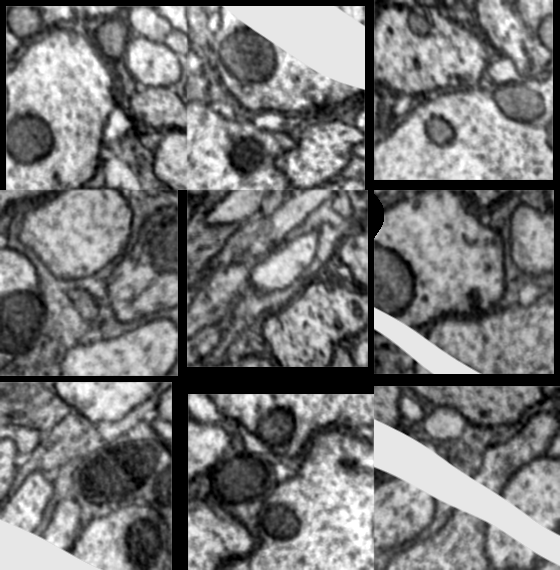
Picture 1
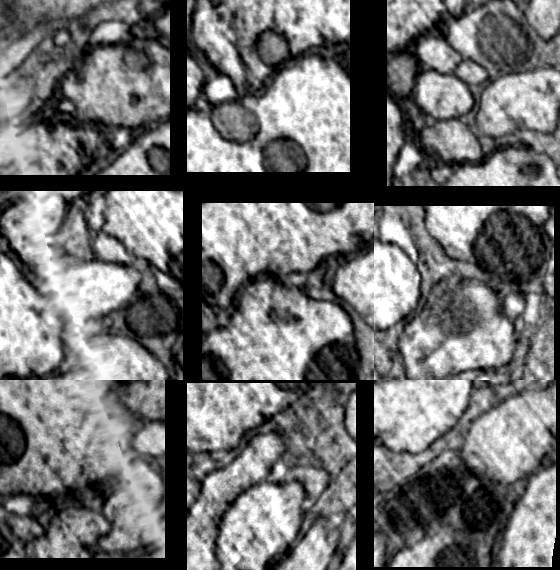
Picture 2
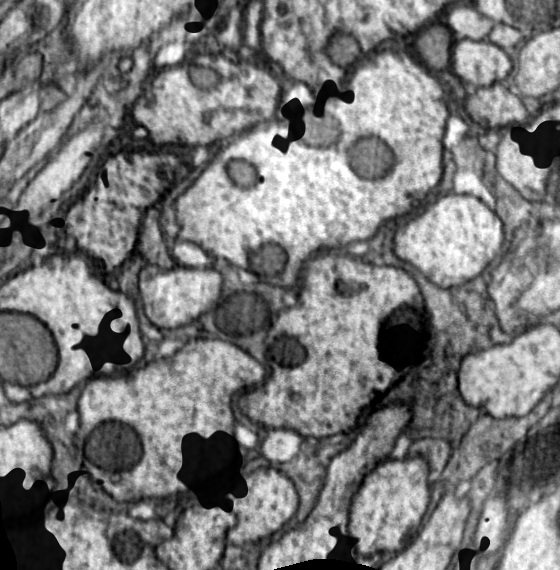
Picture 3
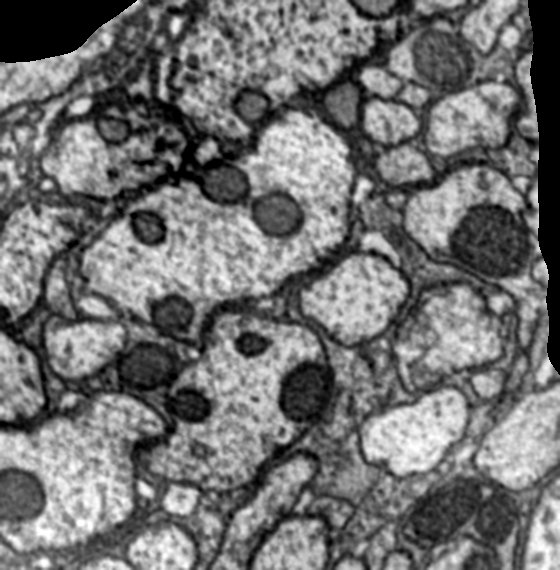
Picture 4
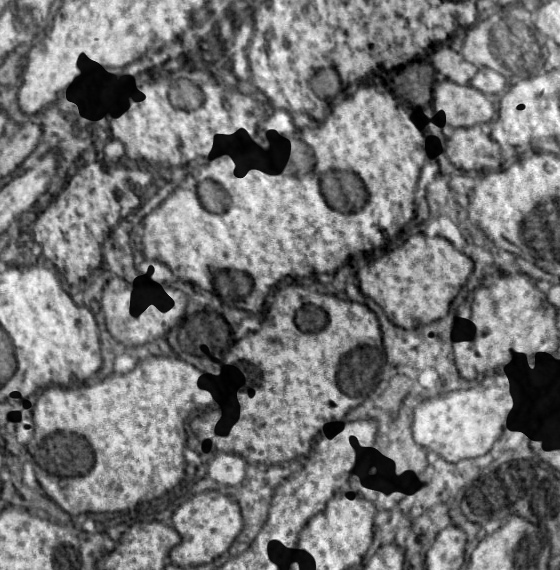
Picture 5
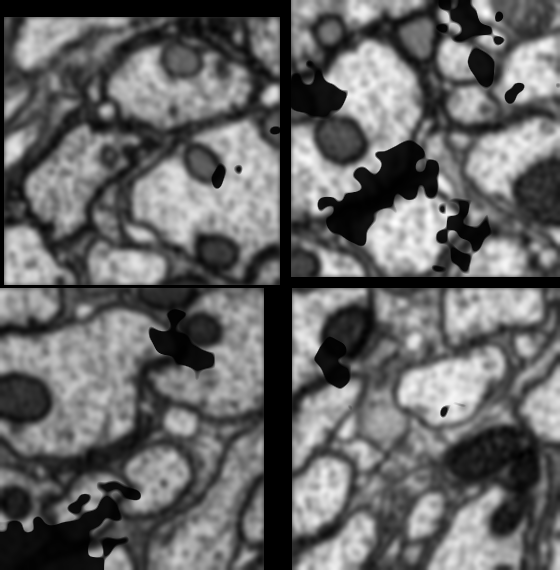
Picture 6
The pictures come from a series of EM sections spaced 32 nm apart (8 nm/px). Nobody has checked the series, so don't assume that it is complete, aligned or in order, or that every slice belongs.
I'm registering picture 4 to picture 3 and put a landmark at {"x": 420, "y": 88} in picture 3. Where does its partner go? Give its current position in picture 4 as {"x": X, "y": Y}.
{"x": 329, "y": 144}

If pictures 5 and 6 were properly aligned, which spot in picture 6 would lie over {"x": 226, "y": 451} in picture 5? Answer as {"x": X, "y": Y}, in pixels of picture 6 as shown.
{"x": 181, "y": 403}

